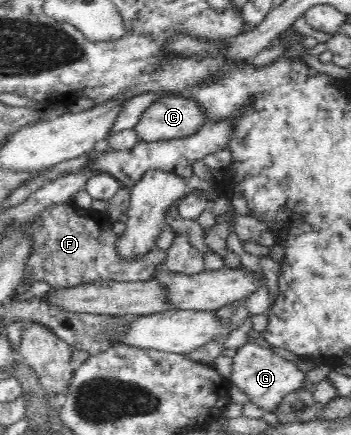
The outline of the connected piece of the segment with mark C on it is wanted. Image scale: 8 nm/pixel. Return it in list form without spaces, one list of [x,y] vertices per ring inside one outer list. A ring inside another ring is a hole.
[[[178,95],[162,97],[144,112],[134,129],[147,142],[195,135],[209,119],[194,98]]]

